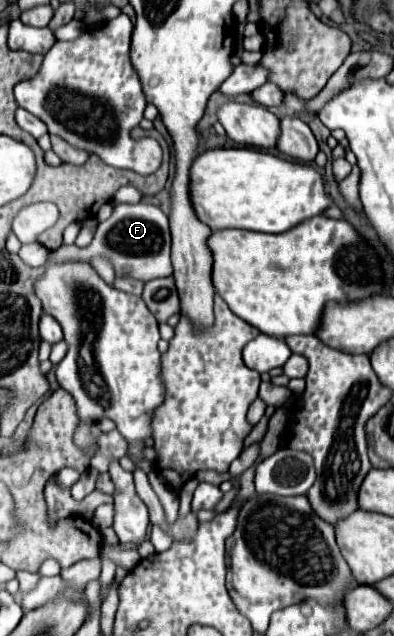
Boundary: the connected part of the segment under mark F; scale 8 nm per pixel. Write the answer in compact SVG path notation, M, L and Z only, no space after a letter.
M119 203L113 209L113 215L99 223L95 231L95 239L83 251L73 245L73 259L89 261L93 255L105 255L113 265L117 275L151 281L157 277L169 277L173 273L171 267L171 235L167 215L151 203Z

